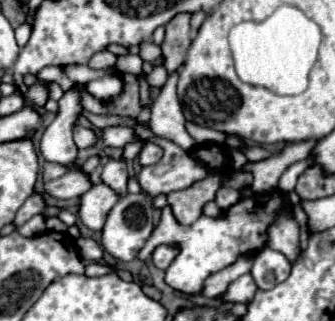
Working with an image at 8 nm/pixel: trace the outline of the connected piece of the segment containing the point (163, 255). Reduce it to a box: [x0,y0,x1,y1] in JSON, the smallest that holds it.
[151,246,177,270]

